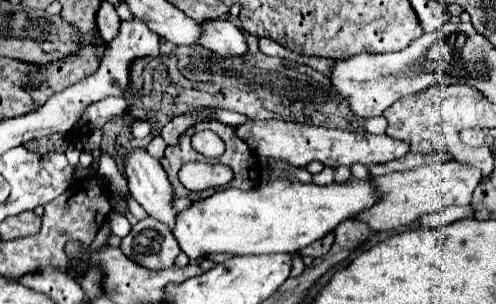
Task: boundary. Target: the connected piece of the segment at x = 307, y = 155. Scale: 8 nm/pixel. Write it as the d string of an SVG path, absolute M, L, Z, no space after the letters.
M251 121L235 129L241 139L251 147L253 153L265 157L269 161L285 161L293 167L305 167L311 161L321 161L325 167L337 165L381 165L393 159L403 157L409 153L407 143L391 139L389 135L371 135L371 133L351 133L341 129L327 129L327 127L311 127L287 121Z

